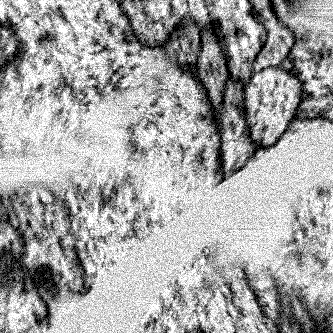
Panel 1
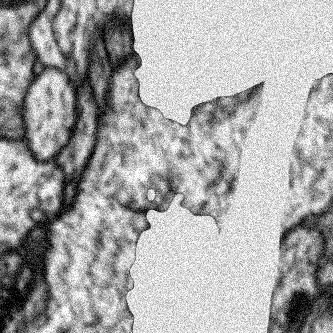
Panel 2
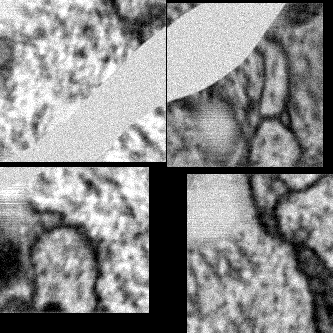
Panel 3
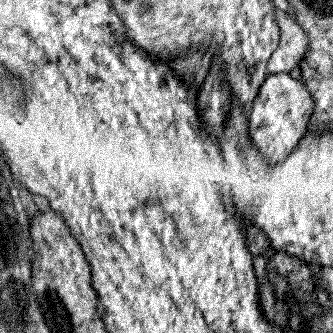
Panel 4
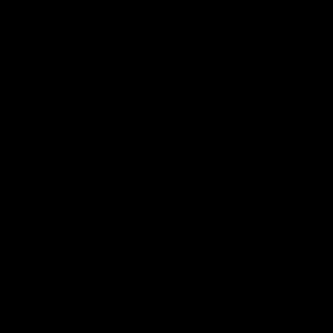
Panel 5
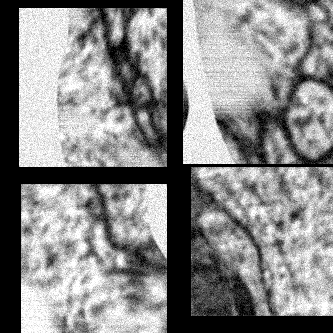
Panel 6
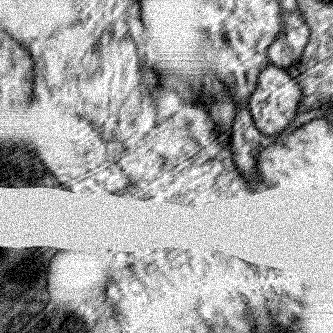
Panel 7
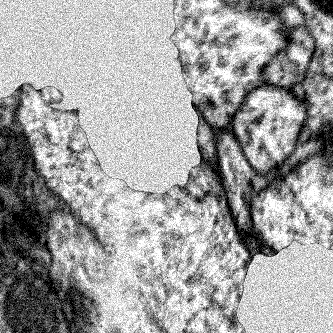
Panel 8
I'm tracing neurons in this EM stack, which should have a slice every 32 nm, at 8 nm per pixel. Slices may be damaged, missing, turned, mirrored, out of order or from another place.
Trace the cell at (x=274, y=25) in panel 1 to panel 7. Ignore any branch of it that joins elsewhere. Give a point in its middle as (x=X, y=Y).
(x=286, y=52)

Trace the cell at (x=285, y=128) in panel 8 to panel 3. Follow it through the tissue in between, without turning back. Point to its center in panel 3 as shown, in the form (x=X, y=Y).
(x=273, y=149)

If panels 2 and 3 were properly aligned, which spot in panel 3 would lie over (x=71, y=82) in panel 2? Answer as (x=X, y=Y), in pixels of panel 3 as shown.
(x=253, y=129)

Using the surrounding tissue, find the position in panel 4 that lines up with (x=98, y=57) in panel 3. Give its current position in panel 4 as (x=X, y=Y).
(x=115, y=80)

